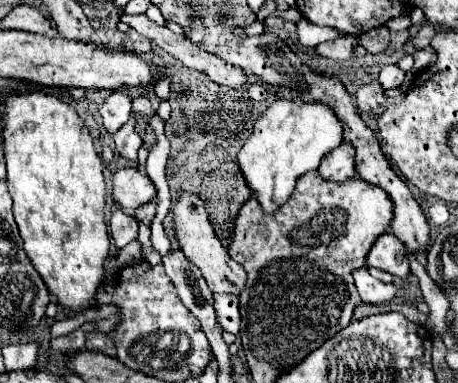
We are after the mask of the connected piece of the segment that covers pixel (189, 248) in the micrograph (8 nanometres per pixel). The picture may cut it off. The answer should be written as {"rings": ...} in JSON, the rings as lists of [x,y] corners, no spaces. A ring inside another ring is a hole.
{"rings":[[[180,194],[176,198],[174,230],[176,230],[178,244],[182,246],[184,254],[202,270],[202,276],[206,278],[210,290],[216,292],[216,294],[236,294],[236,296],[240,296],[240,290],[244,290],[248,276],[246,276],[244,268],[230,258],[228,250],[216,238],[214,228],[212,228],[210,220],[208,220],[208,212],[204,208],[204,202],[198,196]]]}

